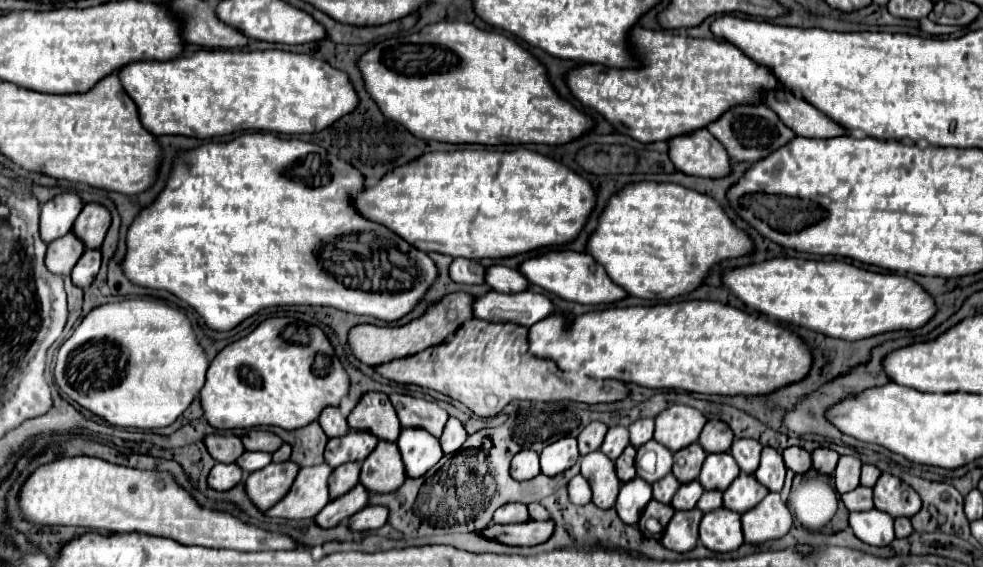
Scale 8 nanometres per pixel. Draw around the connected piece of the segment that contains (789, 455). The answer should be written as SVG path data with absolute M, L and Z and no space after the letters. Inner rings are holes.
M789 447L783 451L785 465L795 473L807 473L811 469L811 453L801 447Z

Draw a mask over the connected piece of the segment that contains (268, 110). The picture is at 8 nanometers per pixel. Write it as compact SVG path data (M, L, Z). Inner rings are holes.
M199 49L191 55L183 53L171 61L133 61L117 73L123 89L135 101L143 127L153 135L187 135L209 139L235 131L275 131L285 135L315 133L351 113L357 107L357 95L343 71L331 69L329 63L311 55L287 53L279 49L267 51L231 51L231 49Z

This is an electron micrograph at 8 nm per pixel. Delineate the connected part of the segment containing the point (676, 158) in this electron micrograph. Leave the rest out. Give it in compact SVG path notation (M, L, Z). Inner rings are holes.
M707 129L671 137L667 145L675 169L687 175L723 177L731 169L725 147Z

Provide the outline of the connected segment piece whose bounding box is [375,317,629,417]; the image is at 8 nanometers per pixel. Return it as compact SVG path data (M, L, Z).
M475 317L455 329L443 343L431 345L417 355L381 363L375 367L375 371L391 381L415 383L459 399L479 417L497 415L515 399L613 403L623 399L629 391L627 383L615 379L575 377L575 381L567 381L565 373L555 363L533 357L527 351L527 327L517 323L491 323Z

